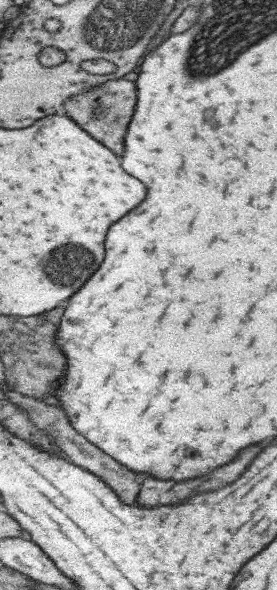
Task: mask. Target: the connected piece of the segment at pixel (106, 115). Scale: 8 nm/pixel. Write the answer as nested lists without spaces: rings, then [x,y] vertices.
[[[125,79],[110,80],[91,90],[88,94],[75,96],[66,100],[64,104],[65,113],[69,113],[78,121],[91,136],[95,136],[97,140],[103,140],[103,144],[107,144],[107,148],[111,148],[113,152],[119,152],[119,156],[123,156],[125,152],[125,134],[129,128],[129,122],[133,120],[133,114],[137,108],[138,85],[135,81]]]

